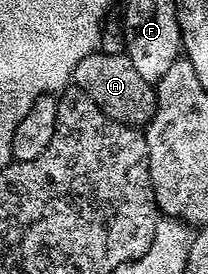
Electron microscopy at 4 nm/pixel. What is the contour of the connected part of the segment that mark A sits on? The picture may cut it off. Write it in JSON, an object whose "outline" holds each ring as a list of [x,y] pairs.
{"outline":[[[95,51],[85,56],[74,68],[72,85],[89,96],[110,119],[123,126],[144,127],[156,108],[154,85],[138,75],[126,53],[109,54]]]}

